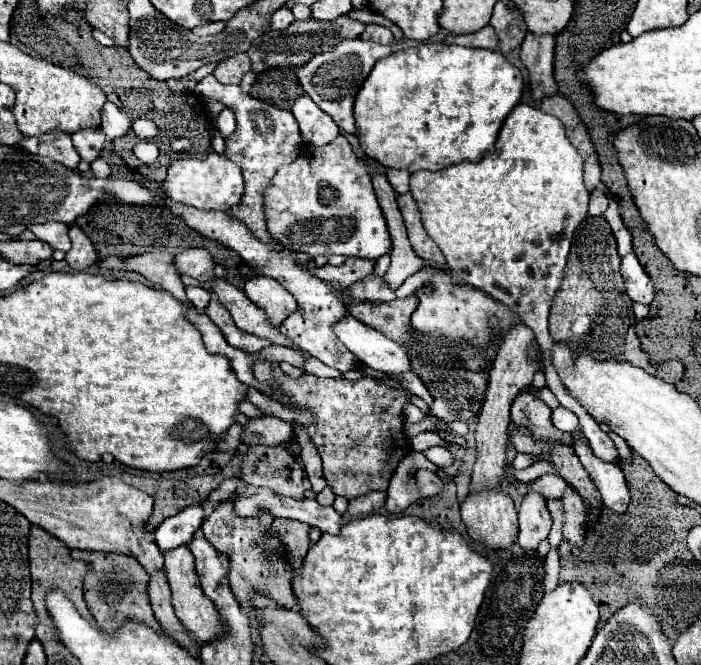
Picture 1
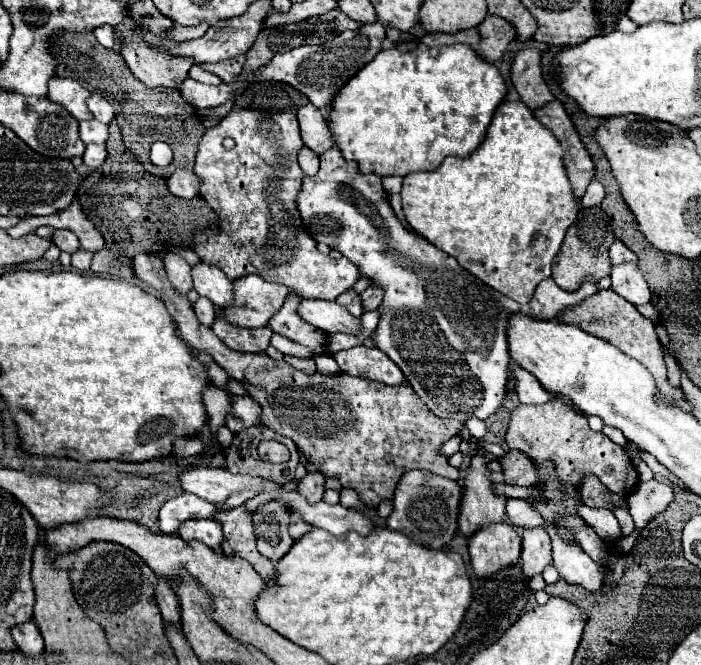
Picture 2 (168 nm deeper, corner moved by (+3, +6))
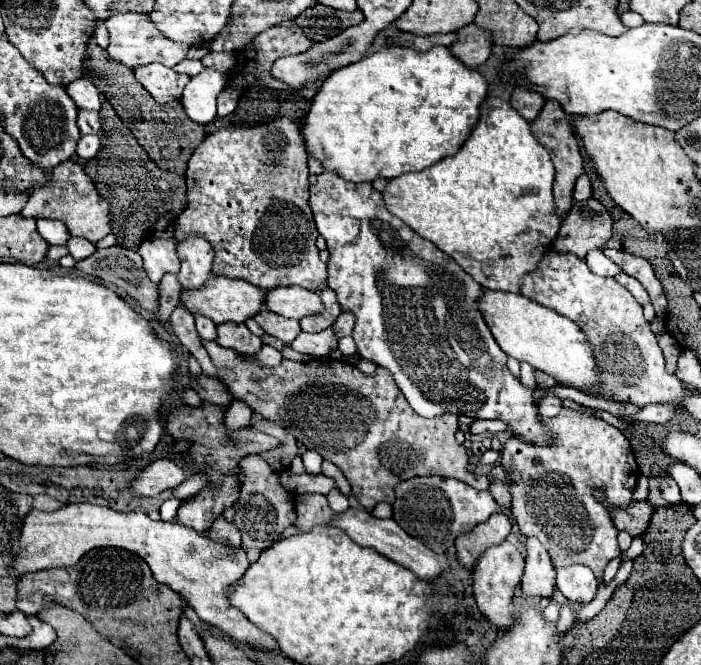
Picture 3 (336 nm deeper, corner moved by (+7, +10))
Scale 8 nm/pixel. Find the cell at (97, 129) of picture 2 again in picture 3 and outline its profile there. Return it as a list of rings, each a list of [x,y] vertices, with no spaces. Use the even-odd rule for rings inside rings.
[[[79,110],[77,126],[79,126],[81,134],[97,134],[99,128],[101,128],[97,112],[93,112],[93,110]]]

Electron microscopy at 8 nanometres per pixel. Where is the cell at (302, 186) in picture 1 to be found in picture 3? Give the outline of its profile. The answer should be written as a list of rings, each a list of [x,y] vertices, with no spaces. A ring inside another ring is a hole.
[[[323,172],[317,176],[317,184],[311,186],[311,210],[331,254],[327,262],[327,288],[337,294],[343,312],[355,314],[353,340],[359,358],[373,360],[377,366],[389,370],[411,408],[425,418],[451,412],[455,416],[465,414],[471,418],[503,420],[509,424],[507,430],[519,440],[535,446],[553,444],[553,432],[539,420],[533,390],[509,374],[505,364],[507,354],[491,336],[479,308],[475,308],[483,288],[463,272],[451,256],[425,238],[419,238],[403,220],[395,218],[383,206],[381,192],[375,192],[369,182],[345,182],[335,172]]]

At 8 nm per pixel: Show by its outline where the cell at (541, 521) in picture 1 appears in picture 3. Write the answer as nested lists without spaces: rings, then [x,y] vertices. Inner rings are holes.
[[[527,540],[525,546],[527,546],[527,560],[521,578],[523,594],[537,598],[553,596],[557,584],[555,584],[555,568],[549,560],[549,554],[545,552],[539,540]]]

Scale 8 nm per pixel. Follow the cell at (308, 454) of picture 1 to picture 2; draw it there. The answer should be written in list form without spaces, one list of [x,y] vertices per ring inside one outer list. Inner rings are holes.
[[[307,472],[307,476],[303,480],[299,480],[299,492],[309,502],[321,500],[323,492],[325,492],[325,476],[321,472]]]

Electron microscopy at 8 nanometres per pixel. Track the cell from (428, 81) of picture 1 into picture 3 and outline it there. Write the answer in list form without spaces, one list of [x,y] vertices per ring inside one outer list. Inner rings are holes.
[[[435,46],[435,48],[427,50],[427,52],[417,52],[417,50],[411,50],[411,48],[409,50],[407,48],[383,48],[383,50],[363,58],[359,62],[353,62],[349,66],[343,66],[343,68],[331,72],[331,76],[321,84],[319,92],[315,94],[315,98],[311,102],[311,108],[309,108],[309,112],[305,116],[305,122],[301,126],[301,136],[305,140],[307,154],[311,158],[319,160],[325,170],[337,172],[343,180],[349,180],[349,182],[371,182],[375,178],[391,180],[391,178],[397,178],[397,176],[401,176],[405,172],[425,170],[425,168],[433,166],[435,162],[439,162],[441,158],[457,154],[459,148],[463,146],[463,142],[467,140],[467,136],[471,134],[471,128],[479,120],[479,106],[481,106],[485,94],[487,94],[485,78],[479,72],[469,70],[463,64],[457,64],[457,60],[453,60],[453,56],[449,56],[449,48],[445,48],[445,46]]]

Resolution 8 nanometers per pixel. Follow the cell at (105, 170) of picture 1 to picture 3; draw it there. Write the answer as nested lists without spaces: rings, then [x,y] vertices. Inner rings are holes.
[[[89,134],[89,136],[81,136],[79,144],[77,144],[77,154],[79,158],[93,158],[99,150],[99,136],[97,134]]]

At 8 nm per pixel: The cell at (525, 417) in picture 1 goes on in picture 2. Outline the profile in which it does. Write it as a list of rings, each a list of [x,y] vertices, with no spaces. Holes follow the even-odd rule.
[[[557,398],[539,406],[519,404],[511,412],[511,420],[507,428],[507,444],[511,450],[525,452],[545,476],[545,482],[539,482],[537,486],[545,492],[545,498],[551,502],[547,504],[533,502],[533,504],[535,508],[539,508],[541,516],[547,522],[553,520],[553,524],[557,524],[557,528],[561,528],[561,534],[569,536],[569,540],[575,538],[563,526],[561,516],[569,512],[577,512],[577,502],[581,502],[577,496],[577,486],[581,484],[583,474],[589,472],[595,474],[611,492],[621,496],[629,494],[639,482],[637,472],[631,466],[625,450],[619,444],[611,442],[603,432],[593,432],[587,424],[587,416],[575,414],[567,404],[563,404]]]

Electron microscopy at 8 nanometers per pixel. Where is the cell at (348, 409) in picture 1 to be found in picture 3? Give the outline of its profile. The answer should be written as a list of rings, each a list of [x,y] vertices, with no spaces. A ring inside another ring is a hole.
[[[203,342],[215,368],[219,380],[225,384],[229,394],[251,406],[265,420],[279,422],[287,432],[291,432],[305,448],[315,448],[325,460],[333,462],[349,480],[355,498],[371,512],[379,502],[393,502],[393,492],[399,482],[415,476],[451,476],[471,484],[477,490],[487,490],[487,476],[477,476],[467,472],[467,448],[455,440],[455,430],[459,426],[455,414],[443,414],[437,418],[423,418],[405,400],[403,392],[397,388],[393,376],[385,368],[377,370],[377,376],[365,376],[357,366],[335,360],[335,358],[313,358],[309,362],[283,360],[277,368],[267,368],[257,362],[245,360],[229,348],[221,348],[217,342]]]

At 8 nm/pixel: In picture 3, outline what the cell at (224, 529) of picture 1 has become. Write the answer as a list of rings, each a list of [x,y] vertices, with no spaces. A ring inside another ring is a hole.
[[[221,516],[211,524],[211,528],[207,530],[207,536],[211,540],[215,540],[215,542],[223,542],[223,544],[231,544],[231,546],[239,546],[241,544],[241,534],[233,526],[233,522],[223,520]]]

